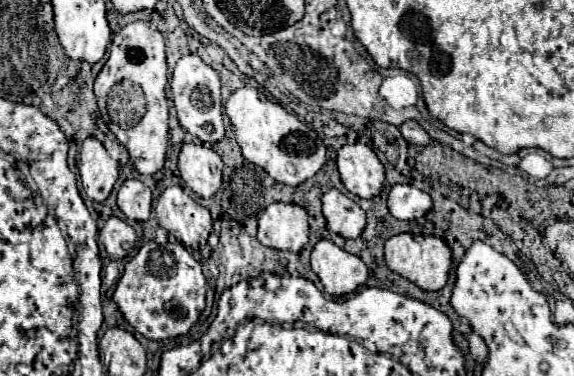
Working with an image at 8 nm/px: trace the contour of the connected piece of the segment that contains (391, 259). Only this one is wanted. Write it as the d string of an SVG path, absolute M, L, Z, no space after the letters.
M408 232L392 236L392 238L386 240L384 260L386 260L386 266L392 272L404 276L406 280L414 282L422 290L440 290L440 288L444 288L446 282L448 282L448 272L450 272L450 264L452 264L450 248L442 238L414 236L414 234L408 234Z

